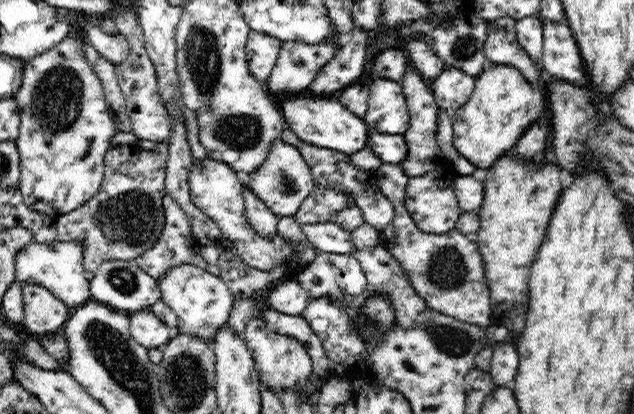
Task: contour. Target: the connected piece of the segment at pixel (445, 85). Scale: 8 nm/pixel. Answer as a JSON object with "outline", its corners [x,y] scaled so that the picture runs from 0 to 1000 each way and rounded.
{"outline":[[[703,162],[678,200],[678,210],[691,256],[711,271],[726,263],[740,242],[749,196],[751,186],[740,184],[722,164]]]}

